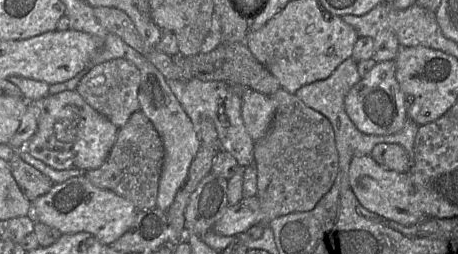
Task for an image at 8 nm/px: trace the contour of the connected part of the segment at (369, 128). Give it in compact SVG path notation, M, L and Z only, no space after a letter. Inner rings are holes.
M395 60L378 62L345 97L345 109L357 128L371 135L392 135L409 120L408 100L396 79Z

